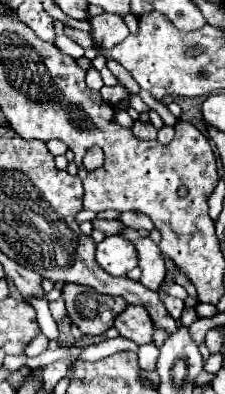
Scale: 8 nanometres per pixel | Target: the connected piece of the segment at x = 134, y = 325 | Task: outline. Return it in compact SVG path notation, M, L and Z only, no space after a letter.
M129 304L127 310L123 310L115 318L115 328L119 336L133 340L135 344L147 344L151 342L153 334L153 322L143 306L133 306Z

